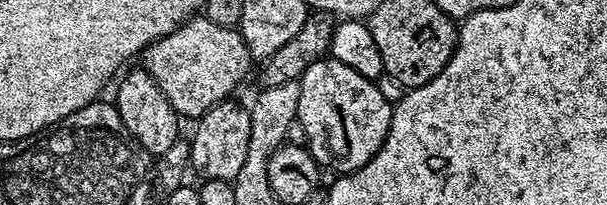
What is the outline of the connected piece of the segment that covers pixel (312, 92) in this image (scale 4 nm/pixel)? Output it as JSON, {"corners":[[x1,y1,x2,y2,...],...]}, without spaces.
{"corners":[[325,56,310,64,306,72,298,79,300,91,298,92,298,108,296,109,296,122,304,129,303,141,314,160,321,167,337,170,337,175,353,174,362,169,373,156,382,148,392,123,393,103,376,87,377,83,366,76,358,76,354,68,346,68,338,59]]}

